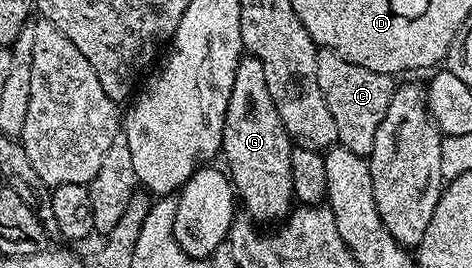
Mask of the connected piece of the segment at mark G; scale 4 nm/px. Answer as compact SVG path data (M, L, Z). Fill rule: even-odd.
M244 55L237 63L237 75L233 75L233 91L229 95L229 107L225 111L225 127L223 128L223 147L221 157L227 160L226 172L241 205L247 209L246 216L256 223L275 221L279 223L286 218L293 208L293 167L289 167L293 142L281 123L281 115L277 115L277 103L273 103L273 95L269 95L269 83L265 80L265 69L256 57Z

